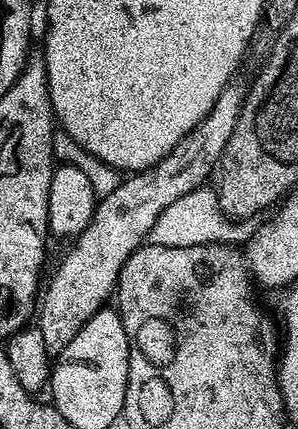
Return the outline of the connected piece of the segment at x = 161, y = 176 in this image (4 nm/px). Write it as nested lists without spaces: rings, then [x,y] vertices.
[[[246,84],[225,86],[209,115],[205,115],[205,119],[201,119],[201,123],[197,123],[197,127],[193,127],[193,131],[189,131],[185,139],[181,139],[181,143],[177,143],[173,151],[165,155],[165,159],[153,167],[130,174],[120,180],[117,191],[109,191],[107,197],[98,198],[90,223],[74,238],[75,246],[64,255],[51,282],[48,285],[46,282],[42,290],[37,305],[37,327],[45,338],[47,351],[58,355],[69,347],[73,335],[77,335],[77,331],[89,323],[98,309],[110,302],[107,301],[110,297],[112,300],[129,255],[133,255],[133,251],[137,251],[150,238],[153,223],[157,223],[165,207],[177,203],[177,199],[189,195],[189,191],[200,188],[206,182],[203,180],[211,172],[216,172],[223,160],[225,143],[229,143],[229,135],[233,135],[233,127],[237,127],[237,119],[248,92]]]

